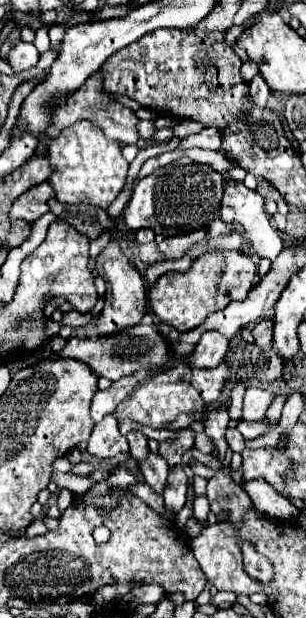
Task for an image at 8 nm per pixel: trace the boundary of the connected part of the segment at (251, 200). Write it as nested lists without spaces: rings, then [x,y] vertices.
[[[243,182],[237,186],[227,184],[219,218],[228,224],[230,220],[237,220],[259,258],[269,258],[273,262],[285,248],[279,232],[271,226],[271,220],[263,210],[263,198],[257,192],[245,188]]]

